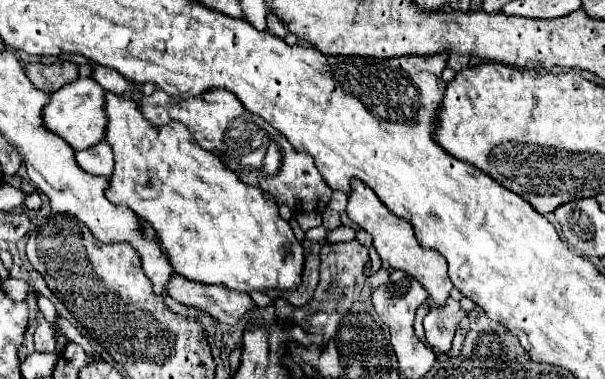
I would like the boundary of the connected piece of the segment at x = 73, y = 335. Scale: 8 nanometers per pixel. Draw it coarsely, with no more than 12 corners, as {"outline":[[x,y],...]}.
{"outline":[[58,316],[60,330],[70,342],[80,344],[88,356],[102,360],[90,342],[68,320]]}

